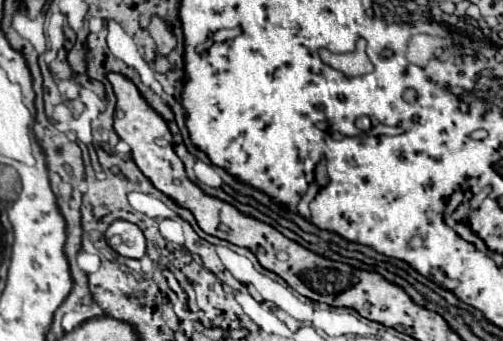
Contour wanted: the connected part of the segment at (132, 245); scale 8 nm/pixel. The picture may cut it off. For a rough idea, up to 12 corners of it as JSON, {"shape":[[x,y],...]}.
{"shape":[[115,220],[107,244],[127,258],[145,256],[143,232]]}

